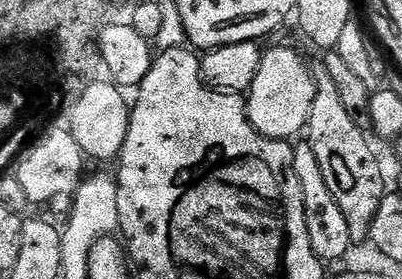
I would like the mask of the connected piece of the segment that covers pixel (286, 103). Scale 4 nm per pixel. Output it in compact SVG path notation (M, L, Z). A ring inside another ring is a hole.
M268 49L261 54L259 75L251 83L247 94L249 122L257 132L276 141L293 139L297 132L309 123L311 103L317 94L314 70L305 66L305 61L293 49Z

